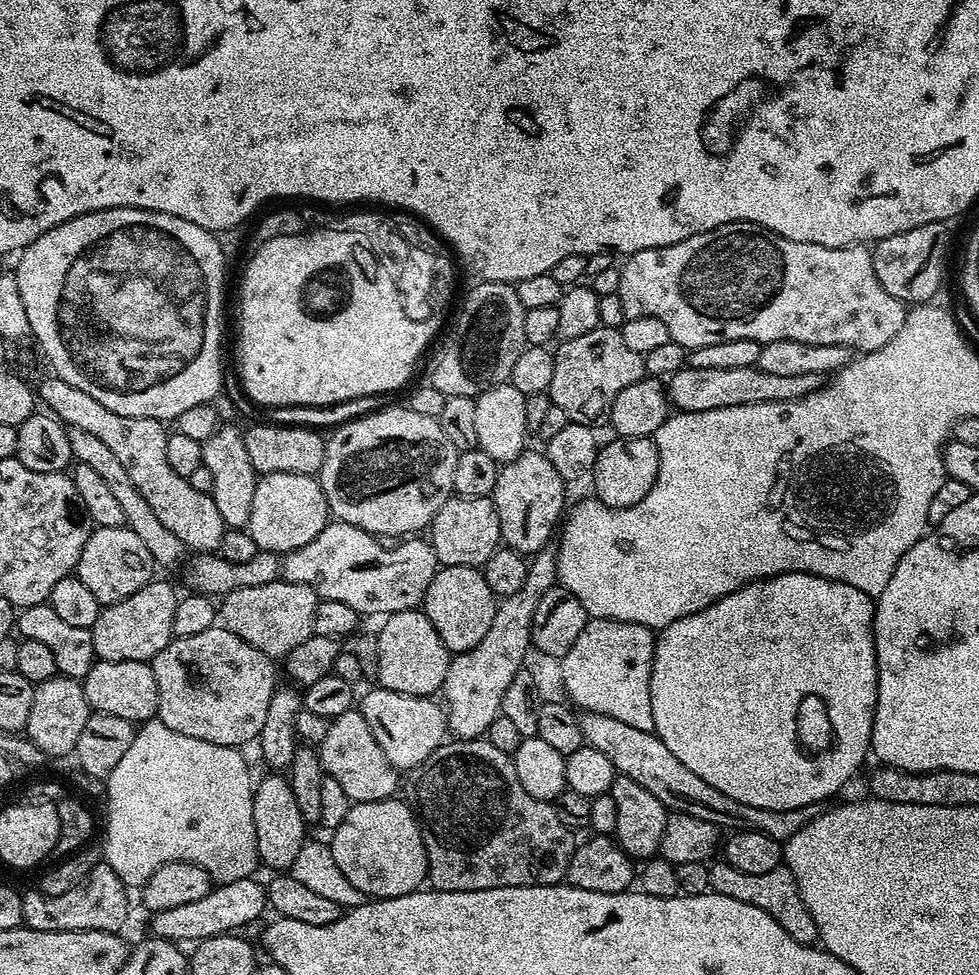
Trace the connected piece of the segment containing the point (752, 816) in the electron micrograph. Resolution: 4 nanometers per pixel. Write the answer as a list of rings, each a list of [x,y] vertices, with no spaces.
[[[584,712],[580,716],[580,725],[587,747],[602,750],[602,754],[610,758],[619,775],[634,778],[638,786],[650,790],[650,794],[654,794],[654,798],[658,798],[658,802],[662,802],[669,813],[692,816],[696,820],[710,822],[721,830],[770,834],[770,838],[783,842],[798,834],[798,830],[802,830],[806,822],[813,820],[822,811],[820,804],[802,806],[798,810],[762,810],[762,806],[746,806],[735,798],[722,794],[722,790],[714,790],[714,786],[710,786],[710,782],[702,782],[698,774],[686,770],[686,766],[682,766],[682,762],[678,762],[678,758],[674,758],[674,754],[666,750],[655,731],[629,726],[602,712]]]

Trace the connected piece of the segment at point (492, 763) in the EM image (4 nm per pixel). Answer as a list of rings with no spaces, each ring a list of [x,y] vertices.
[[[487,738],[475,740],[453,739],[440,745],[426,762],[415,769],[416,776],[416,804],[414,811],[420,822],[420,833],[426,846],[428,855],[428,879],[427,883],[437,892],[469,892],[470,890],[490,890],[491,888],[509,888],[510,886],[538,886],[539,884],[558,884],[567,877],[572,849],[574,847],[573,829],[563,824],[562,819],[556,813],[555,803],[538,798],[530,798],[526,794],[522,782],[518,782],[518,774],[512,765],[512,757],[507,752],[498,750]]]

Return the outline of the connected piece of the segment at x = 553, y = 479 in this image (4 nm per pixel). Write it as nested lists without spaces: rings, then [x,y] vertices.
[[[525,450],[518,458],[503,465],[490,497],[498,510],[501,541],[526,558],[549,547],[551,540],[548,539],[551,536],[553,539],[566,512],[564,488],[566,481],[558,474],[558,470],[554,470],[550,458],[543,451]]]

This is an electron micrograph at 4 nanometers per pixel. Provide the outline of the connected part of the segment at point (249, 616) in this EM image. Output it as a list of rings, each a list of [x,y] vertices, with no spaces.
[[[283,578],[274,582],[266,582],[266,586],[242,586],[242,590],[234,590],[225,594],[218,604],[218,620],[223,627],[228,628],[238,638],[250,642],[262,654],[273,658],[283,658],[290,655],[294,646],[302,646],[306,638],[312,636],[314,630],[314,610],[318,603],[316,591],[305,584],[295,584]]]

